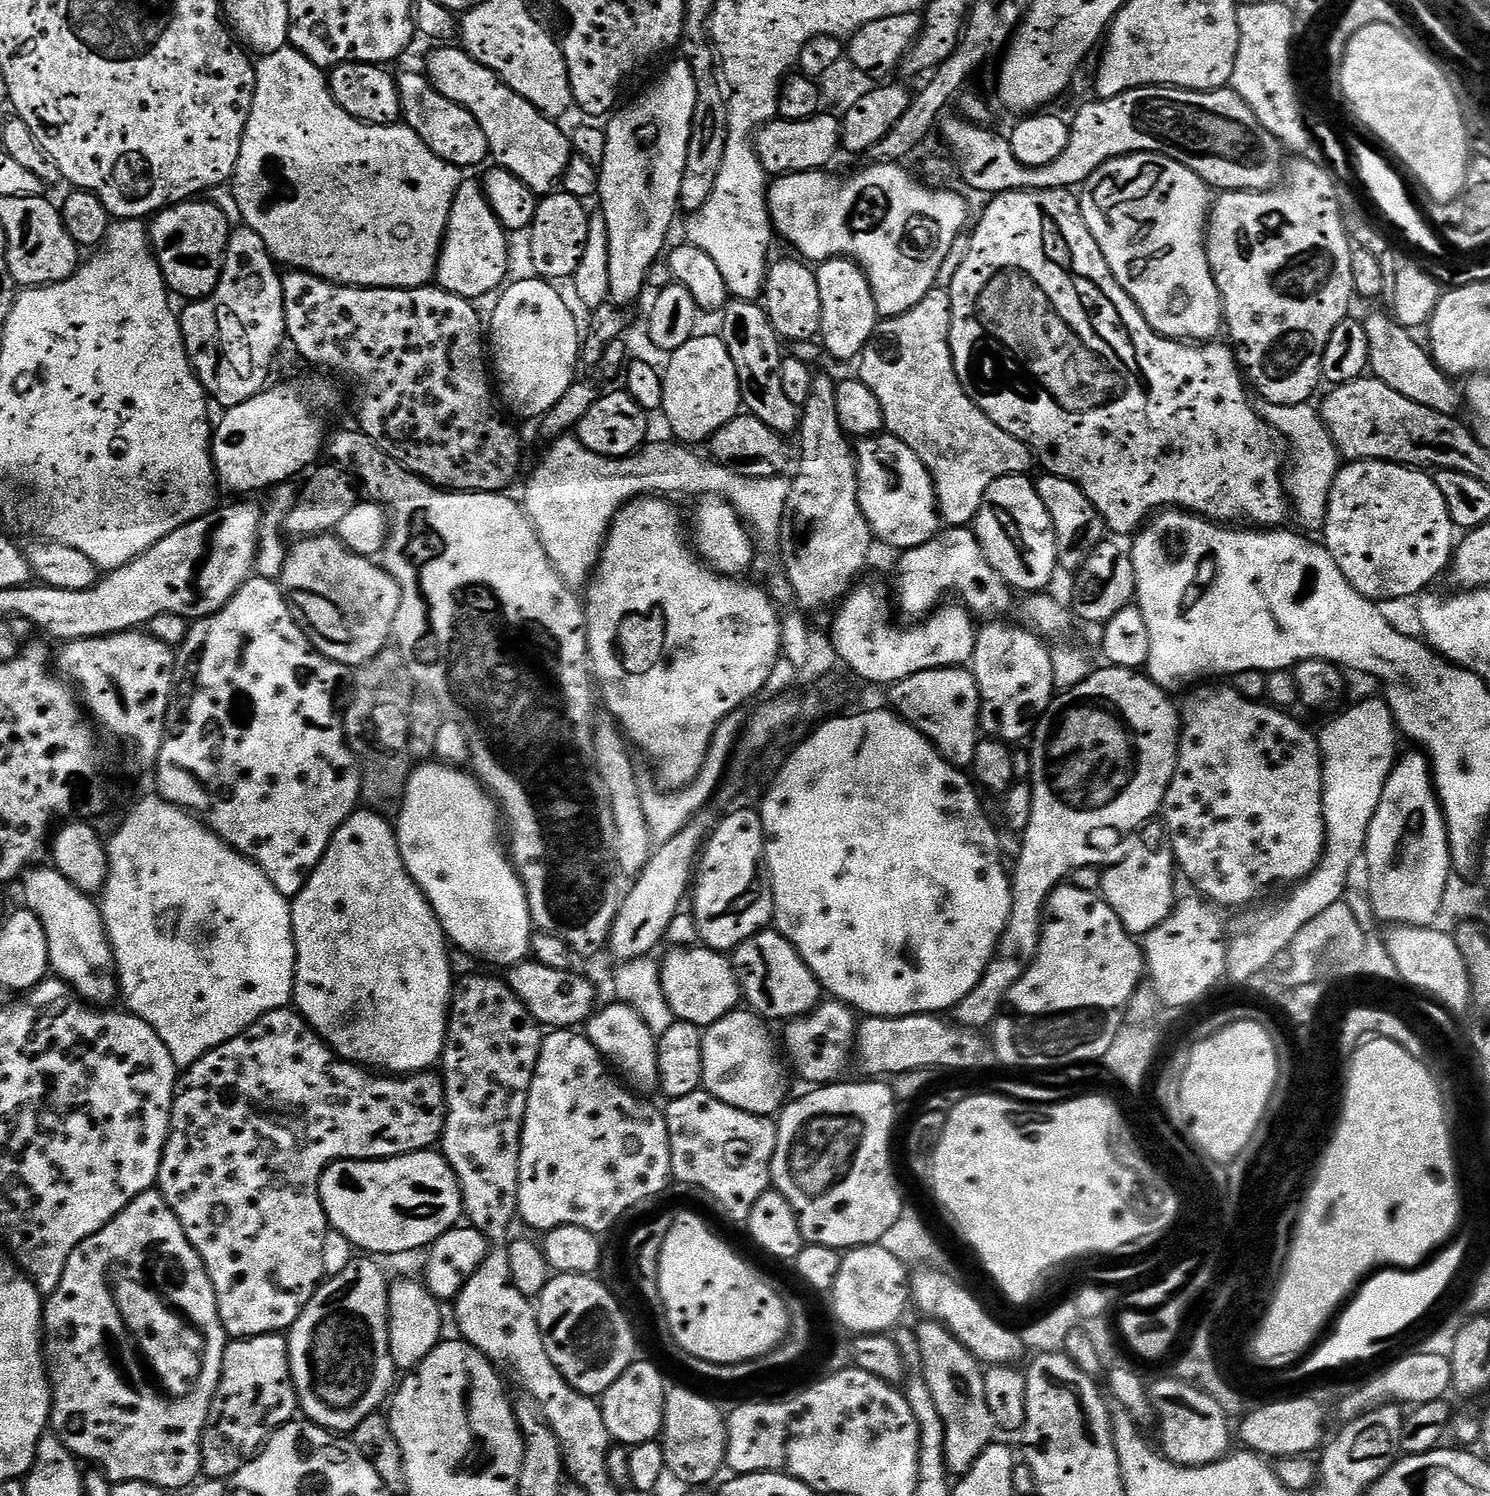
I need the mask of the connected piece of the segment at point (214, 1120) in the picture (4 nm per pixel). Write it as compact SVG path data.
M291 1007L279 1008L254 1022L230 1042L210 1050L198 1062L179 1073L172 1099L172 1117L168 1141L160 1163L158 1191L178 1218L190 1246L202 1258L206 1274L214 1286L218 1314L225 1332L232 1338L280 1334L292 1327L325 1279L322 1245L330 1230L328 1216L320 1204L320 1175L334 1160L389 1160L415 1152L435 1149L444 1134L444 1081L435 1071L417 1072L403 1078L385 1078L373 1074L347 1060L334 1058L334 1053L311 1028L303 1016Z

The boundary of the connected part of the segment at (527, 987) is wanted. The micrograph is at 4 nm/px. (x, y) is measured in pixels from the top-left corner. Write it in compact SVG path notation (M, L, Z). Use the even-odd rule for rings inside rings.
M521 962L511 965L506 979L509 988L514 990L526 1010L530 1010L537 1024L548 1030L572 1030L587 1022L598 1008L595 986L574 971L551 969L537 962Z

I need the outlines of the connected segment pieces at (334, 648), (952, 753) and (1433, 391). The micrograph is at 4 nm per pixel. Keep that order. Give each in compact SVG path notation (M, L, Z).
M332 534L300 538L293 544L296 545L291 545L278 583L284 593L284 601L290 606L290 614L317 652L327 660L345 666L359 666L389 647L400 605L400 587L394 577L369 557L351 552Z
M967 667L931 668L910 678L898 680L887 689L888 700L897 716L917 730L935 746L937 752L954 767L971 769L976 741L981 739L980 691L974 674Z
M1380 312L1374 313L1369 320L1365 319L1363 325L1368 343L1368 366L1375 379L1386 382L1390 390L1398 390L1398 394L1410 398L1410 402L1418 402L1447 416L1459 413L1459 408L1462 408L1461 393L1452 385L1455 383L1434 363L1429 349L1421 341L1420 345L1409 329L1404 328L1391 315L1383 316Z

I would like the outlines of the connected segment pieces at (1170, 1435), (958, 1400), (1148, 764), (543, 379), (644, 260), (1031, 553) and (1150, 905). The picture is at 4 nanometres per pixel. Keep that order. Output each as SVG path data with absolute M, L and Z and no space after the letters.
M1171 1378L1160 1380L1146 1392L1151 1415L1156 1415L1160 1427L1159 1451L1165 1460L1172 1461L1182 1468L1201 1468L1203 1464L1213 1464L1215 1460L1229 1455L1228 1443L1234 1436L1228 1433L1229 1416L1218 1402L1206 1395L1202 1389L1184 1380Z
M929 1319L920 1323L924 1324L915 1325L914 1328L918 1364L923 1371L926 1386L930 1386L934 1406L938 1408L945 1430L945 1466L953 1477L959 1478L965 1476L978 1454L982 1454L982 1450L986 1450L998 1435L990 1408L986 1406L985 1369L944 1325Z
M1111 666L1097 667L1092 675L1087 676L1078 686L1074 686L1069 692L1059 693L1049 704L1048 709L1040 717L1040 721L1036 724L1036 731L1030 737L1030 751L1032 756L1032 773L1030 775L1030 783L1032 785L1032 809L1030 810L1030 822L1026 826L1026 830L1022 834L1024 845L1020 848L1020 857L1016 860L1016 873L1013 871L1010 876L1010 887L1012 890L1012 909L1010 910L1010 918L1006 922L1004 932L1000 935L1000 940L996 943L996 955L988 963L988 968L984 972L984 976L978 982L978 986L974 986L974 990L970 990L970 994L966 994L966 998L962 998L957 1002L954 1009L955 1023L962 1028L970 1028L973 1030L991 1029L996 1023L996 1017L1000 1015L1008 997L1008 992L1022 978L1022 974L1032 965L1032 959L1036 956L1036 951L1040 945L1040 930L1042 927L1042 917L1044 915L1044 905L1048 902L1048 895L1055 888L1060 887L1071 877L1073 872L1079 868L1090 868L1100 866L1105 863L1104 856L1096 848L1091 848L1088 845L1088 839L1095 832L1100 832L1103 828L1109 828L1112 832L1132 832L1135 828L1140 828L1152 815L1159 813L1164 806L1164 795L1172 781L1172 775L1176 769L1176 757L1180 751L1180 718L1181 713L1172 705L1172 700L1167 691L1159 688L1156 683L1149 680L1143 671L1133 670L1130 668L1113 668Z
M539 278L531 279L513 279L495 297L497 300L496 309L492 312L492 328L490 324L490 364L494 369L499 399L505 405L508 403L520 416L542 418L556 405L558 398L562 398L562 394L570 390L570 386L577 379L576 368L578 369L580 364L582 328L581 325L580 328L576 325L576 316L568 309L567 302L560 297L560 292L556 289L559 287L555 283Z
M677 58L661 74L657 84L650 85L629 108L621 107L607 121L606 158L598 165L598 201L609 232L611 303L628 306L631 300L646 292L650 266L665 255L664 243L680 208L682 178L697 102L694 70L687 60Z
M1021 474L995 480L986 490L974 521L974 531L990 566L1008 587L1021 594L1043 593L1058 573L1056 531L1035 483L1028 478Z
M1163 843L1153 850L1152 856L1140 848L1134 849L1125 860L1118 861L1113 868L1105 867L1100 877L1099 895L1104 897L1114 914L1118 914L1122 926L1134 938L1143 938L1160 923L1166 922L1176 907L1178 872L1174 867L1171 843Z

